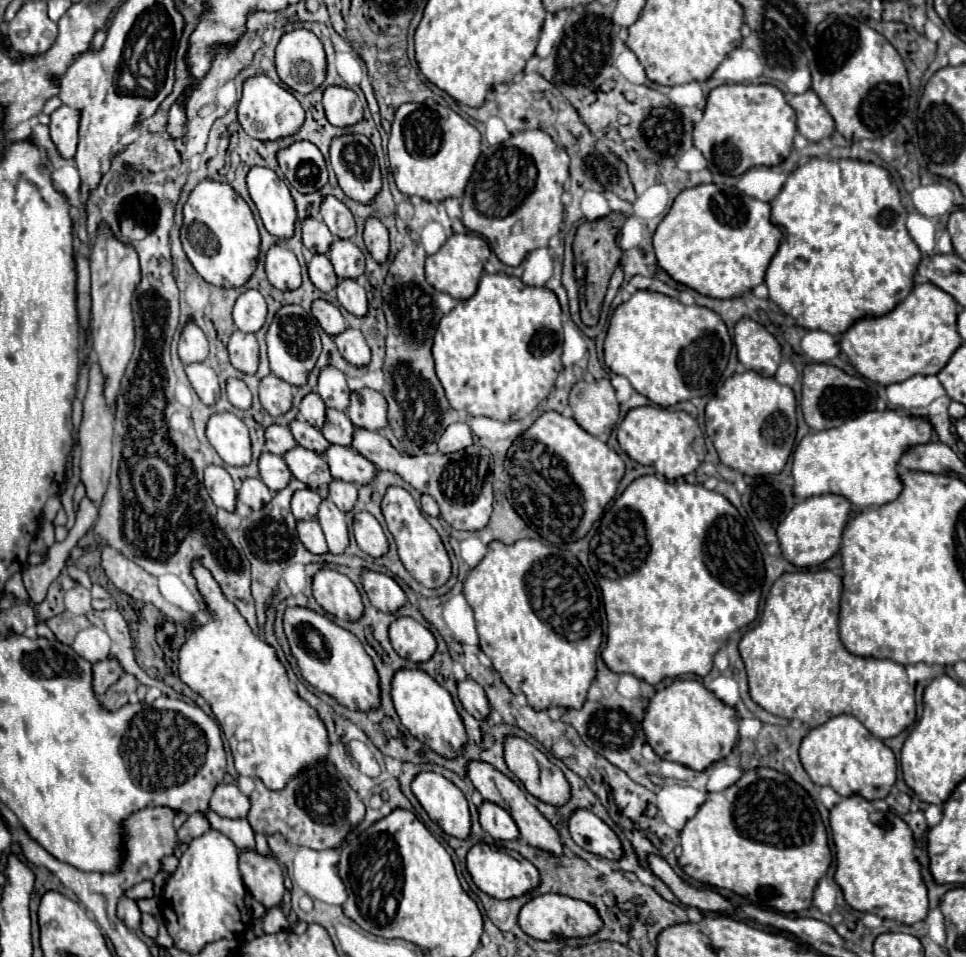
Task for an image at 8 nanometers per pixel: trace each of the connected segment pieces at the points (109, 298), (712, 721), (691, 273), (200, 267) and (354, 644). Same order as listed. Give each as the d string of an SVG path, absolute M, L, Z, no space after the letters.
M100 224L96 238L92 240L92 348L98 356L98 364L106 376L104 398L110 406L116 404L120 380L130 362L134 350L134 318L132 318L132 294L140 284L140 264L134 246L128 246Z
M674 680L650 700L642 726L646 742L662 760L680 762L702 772L732 752L738 740L738 720L736 710L720 702L698 680Z
M698 184L684 190L674 200L670 212L658 224L654 234L654 250L658 264L680 284L710 296L710 298L738 298L764 282L766 268L778 250L782 230L770 222L770 204L760 202L734 188L734 196L726 194L718 184Z
M204 180L190 192L184 204L182 244L196 272L222 288L242 288L254 274L260 256L260 234L248 202L232 186L214 180Z
M288 608L284 614L284 632L300 672L310 686L332 696L350 710L376 710L376 706L380 706L380 678L374 662L352 632L310 608Z

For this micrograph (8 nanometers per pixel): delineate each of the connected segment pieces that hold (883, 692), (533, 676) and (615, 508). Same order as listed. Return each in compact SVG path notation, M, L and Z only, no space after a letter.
M800 570L782 574L764 604L762 618L756 628L748 630L740 640L740 656L746 664L750 696L756 704L774 716L798 718L816 728L838 714L856 716L876 738L892 738L916 720L914 686L908 682L902 664L892 660L862 658L850 654L838 636L838 602L842 580L832 570Z
M518 540L510 546L502 544L502 542L490 542L488 544L488 552L484 556L484 560L470 570L466 582L464 582L464 598L468 600L468 604L474 610L474 618L476 618L476 628L478 628L478 636L480 636L480 648L482 652L492 660L492 666L498 670L502 682L510 688L512 694L524 694L526 702L534 708L534 710L548 710L552 706L560 706L560 708L580 708L586 702L586 694L588 688L596 676L596 652L602 644L602 616L600 616L600 590L590 582L586 570L582 568L582 564L578 562L578 558L574 554L570 554L568 550L556 548L556 546L546 546L538 540Z
M656 476L636 478L622 492L622 496L618 496L604 512L598 532L590 540L590 566L592 566L592 570L598 578L598 584L602 588L604 608L606 608L606 616L608 616L608 642L602 652L602 658L612 672L616 672L616 674L628 672L648 684L658 684L664 678L676 678L682 674L706 676L712 670L714 654L726 644L728 636L736 628L750 624L758 614L758 602L760 602L762 580L764 580L764 564L762 564L762 556L760 556L758 544L754 540L754 534L750 532L748 524L738 514L738 510L722 494L718 494L714 490L706 490L702 484L688 484L688 482L668 484L668 482L658 480Z

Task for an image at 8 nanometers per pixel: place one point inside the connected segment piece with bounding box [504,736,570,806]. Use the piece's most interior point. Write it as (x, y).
(544, 780)

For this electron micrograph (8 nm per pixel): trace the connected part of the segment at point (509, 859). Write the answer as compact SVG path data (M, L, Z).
M476 844L470 848L468 858L466 858L468 872L472 874L474 884L486 892L492 898L498 900L508 900L508 898L518 898L522 894L528 894L540 884L540 872L532 862L528 862L522 854L508 850L508 848L490 848L488 844Z

